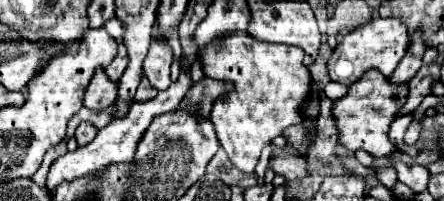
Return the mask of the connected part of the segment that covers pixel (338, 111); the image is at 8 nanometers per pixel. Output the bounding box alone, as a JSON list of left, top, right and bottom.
[332,69,408,157]

